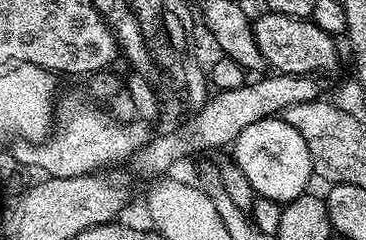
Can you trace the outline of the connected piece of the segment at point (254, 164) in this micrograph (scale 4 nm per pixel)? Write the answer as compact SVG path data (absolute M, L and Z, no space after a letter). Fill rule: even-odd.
M284 118L262 119L244 126L232 143L232 155L248 182L252 182L255 193L261 199L263 196L266 200L279 200L282 206L303 195L307 191L306 183L312 180L308 146L304 146L304 138Z

